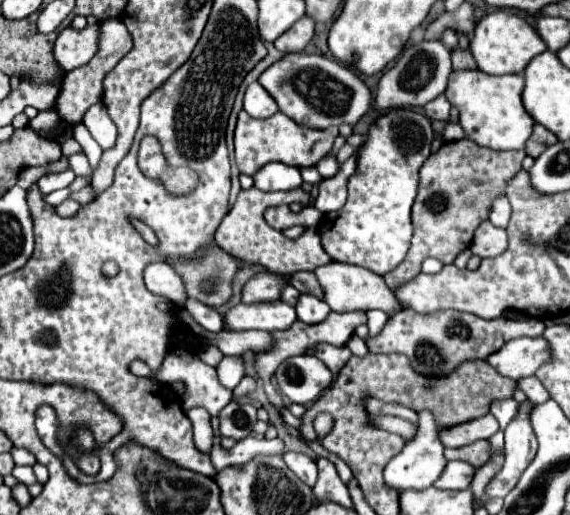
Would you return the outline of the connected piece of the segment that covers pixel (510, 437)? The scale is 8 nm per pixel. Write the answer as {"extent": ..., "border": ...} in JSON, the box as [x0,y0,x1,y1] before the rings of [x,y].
{"extent":[486,401,536,497],"border":[[[528,401],[520,405],[518,415],[514,421],[506,427],[506,455],[504,455],[504,467],[496,473],[496,477],[488,483],[486,493],[490,497],[506,497],[506,487],[514,487],[518,483],[518,477],[522,471],[532,463],[536,457],[536,435],[532,433],[532,425],[528,425],[530,411]]]}

